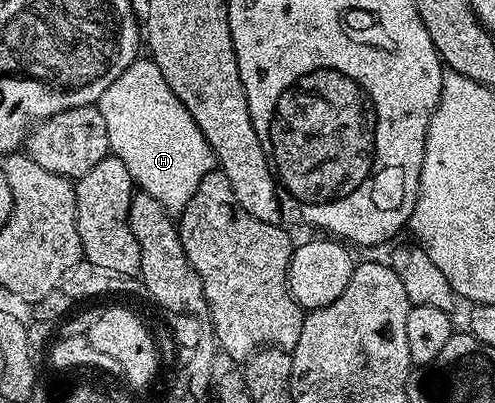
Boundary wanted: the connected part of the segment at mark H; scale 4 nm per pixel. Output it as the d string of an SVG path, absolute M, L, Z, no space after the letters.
M136 59L109 87L105 87L105 95L97 103L101 111L101 119L105 119L105 131L109 131L109 150L114 156L120 157L129 167L132 181L142 192L153 195L157 203L172 215L182 213L183 208L193 199L193 191L201 187L201 179L209 175L216 168L215 153L209 147L205 135L193 123L193 115L173 95L169 83L165 83L165 75L156 67L154 60Z

